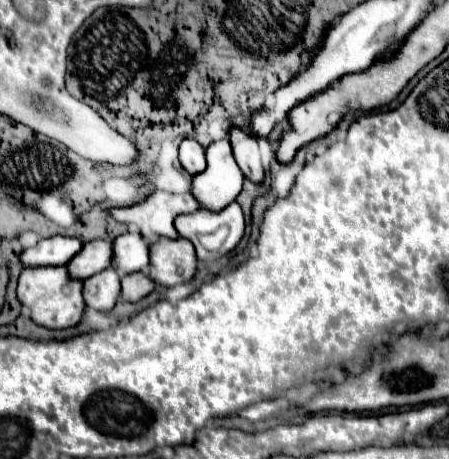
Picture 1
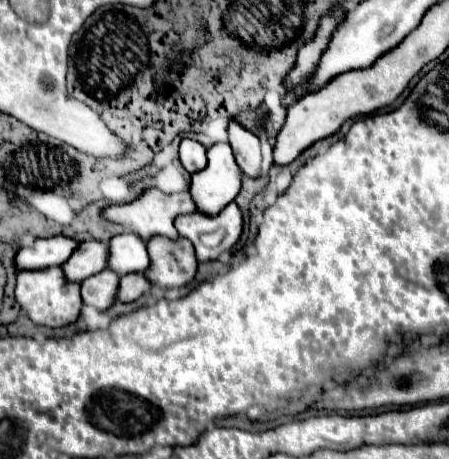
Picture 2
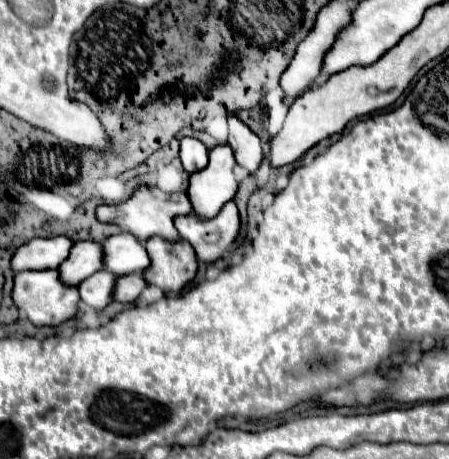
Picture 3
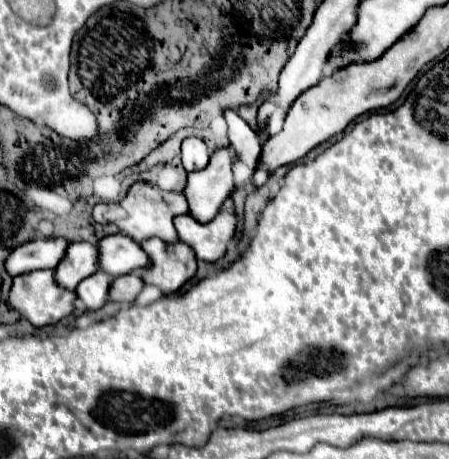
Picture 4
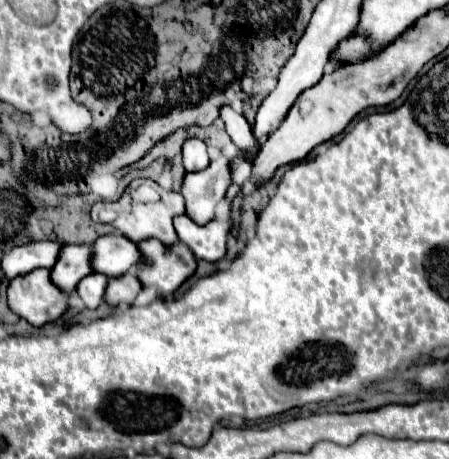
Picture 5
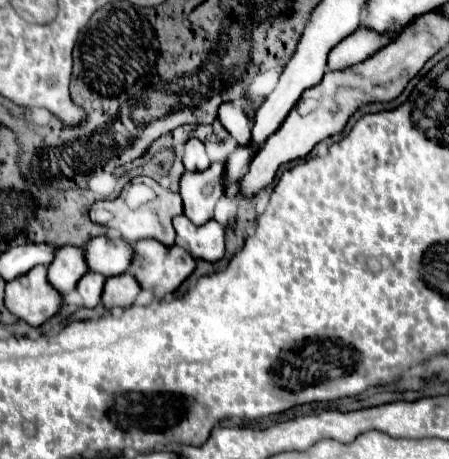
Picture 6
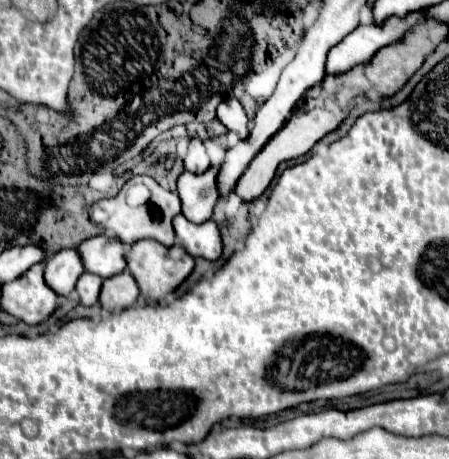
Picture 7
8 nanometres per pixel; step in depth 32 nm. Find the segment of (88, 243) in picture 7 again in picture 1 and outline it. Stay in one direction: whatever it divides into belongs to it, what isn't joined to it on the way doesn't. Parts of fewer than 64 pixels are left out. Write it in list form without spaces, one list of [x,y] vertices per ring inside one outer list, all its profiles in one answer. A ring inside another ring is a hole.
[[[126,232],[112,240],[112,268],[122,274],[148,268],[148,242],[138,232]]]

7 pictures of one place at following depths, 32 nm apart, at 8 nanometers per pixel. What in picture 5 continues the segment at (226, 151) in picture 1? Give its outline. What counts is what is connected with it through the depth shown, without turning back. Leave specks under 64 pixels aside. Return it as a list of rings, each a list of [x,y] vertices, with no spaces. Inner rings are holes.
[[[212,160],[206,170],[188,172],[182,180],[182,196],[186,200],[186,216],[196,224],[206,224],[214,218],[216,204],[224,198],[230,186],[230,160]]]

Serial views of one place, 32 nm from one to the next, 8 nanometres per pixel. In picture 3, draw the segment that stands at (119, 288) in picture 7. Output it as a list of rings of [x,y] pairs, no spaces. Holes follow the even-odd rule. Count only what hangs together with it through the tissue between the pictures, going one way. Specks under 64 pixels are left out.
[[[142,272],[120,276],[114,284],[114,300],[122,302],[122,304],[130,304],[140,296],[140,292],[144,288],[146,288],[146,282],[142,278]]]

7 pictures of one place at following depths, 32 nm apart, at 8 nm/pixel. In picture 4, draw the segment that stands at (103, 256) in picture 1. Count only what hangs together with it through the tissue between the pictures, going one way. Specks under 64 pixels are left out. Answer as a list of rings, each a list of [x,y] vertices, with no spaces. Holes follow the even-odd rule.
[[[78,242],[78,244],[68,246],[68,252],[64,254],[64,260],[60,260],[60,264],[56,266],[54,276],[62,288],[76,290],[78,282],[88,278],[96,270],[98,270],[96,268],[96,246],[88,242]]]

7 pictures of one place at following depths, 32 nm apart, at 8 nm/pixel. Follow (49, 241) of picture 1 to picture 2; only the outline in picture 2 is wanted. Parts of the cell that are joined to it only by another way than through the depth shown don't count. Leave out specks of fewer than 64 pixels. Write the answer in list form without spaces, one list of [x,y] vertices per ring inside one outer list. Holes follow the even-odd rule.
[[[54,236],[54,238],[38,238],[34,240],[32,246],[20,248],[14,264],[18,270],[36,270],[36,268],[52,268],[52,266],[62,266],[72,250],[78,246],[76,240],[68,236]]]

